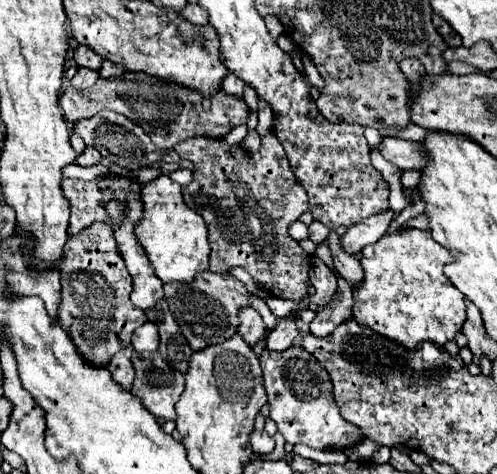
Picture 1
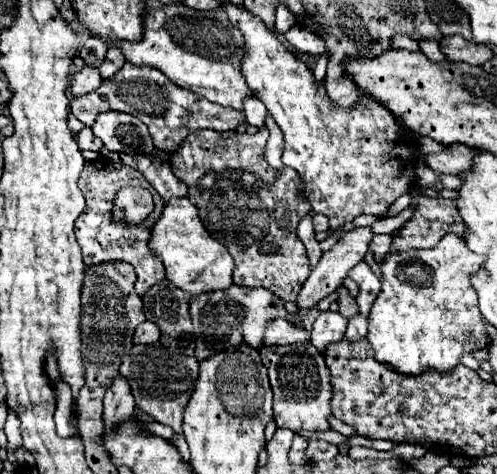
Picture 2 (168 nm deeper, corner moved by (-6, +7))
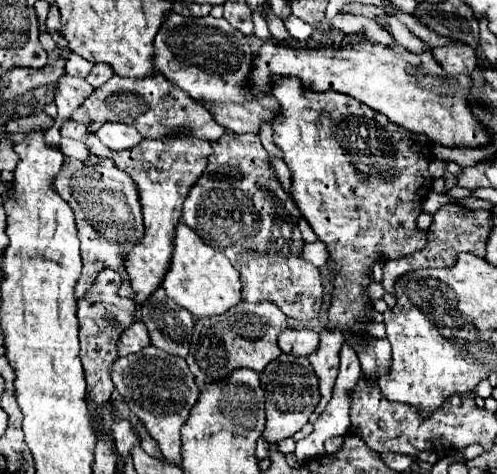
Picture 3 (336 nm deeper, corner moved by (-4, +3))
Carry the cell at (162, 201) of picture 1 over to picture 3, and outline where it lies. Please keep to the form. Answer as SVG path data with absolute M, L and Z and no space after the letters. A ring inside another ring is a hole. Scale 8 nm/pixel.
M178 222L176 228L172 266L164 278L162 288L172 300L176 300L176 304L186 308L196 320L202 316L220 316L242 300L240 272L230 264L230 260L222 252L216 252L214 248L206 246L200 240L200 236L194 230L190 230L184 222Z

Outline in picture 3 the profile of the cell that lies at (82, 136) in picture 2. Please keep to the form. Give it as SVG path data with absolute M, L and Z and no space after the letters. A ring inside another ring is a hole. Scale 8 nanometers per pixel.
M66 120L60 128L62 136L68 136L68 138L74 138L74 140L84 140L84 134L86 134L86 128L74 120Z

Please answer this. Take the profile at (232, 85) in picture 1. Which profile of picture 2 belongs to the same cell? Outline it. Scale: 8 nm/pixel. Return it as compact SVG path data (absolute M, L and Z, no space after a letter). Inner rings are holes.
M246 96L244 100L244 112L246 112L246 122L252 126L264 126L266 118L266 106L256 98L256 96Z

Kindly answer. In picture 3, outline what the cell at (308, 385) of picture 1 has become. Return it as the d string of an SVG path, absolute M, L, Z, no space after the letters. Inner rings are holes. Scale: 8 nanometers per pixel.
M290 354L278 356L274 362L266 366L260 374L260 386L266 394L266 430L262 438L268 444L276 444L284 438L294 436L310 418L316 404L320 402L318 378L308 362L308 358L296 358Z

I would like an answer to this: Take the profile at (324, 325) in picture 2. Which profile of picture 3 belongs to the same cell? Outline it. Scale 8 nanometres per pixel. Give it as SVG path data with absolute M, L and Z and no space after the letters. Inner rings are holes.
M320 332L320 346L316 352L312 352L308 356L318 382L320 382L320 404L316 406L316 410L310 416L310 422L316 422L316 418L322 414L322 410L326 408L328 400L332 398L332 384L336 382L338 376L338 364L340 364L340 348L344 344L344 334L340 332Z

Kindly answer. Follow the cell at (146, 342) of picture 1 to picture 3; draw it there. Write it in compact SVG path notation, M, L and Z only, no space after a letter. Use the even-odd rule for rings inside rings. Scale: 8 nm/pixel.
M134 322L130 328L126 328L126 332L118 340L118 356L122 358L128 354L136 354L148 344L150 344L150 340L148 340L148 332L146 332L144 324Z

